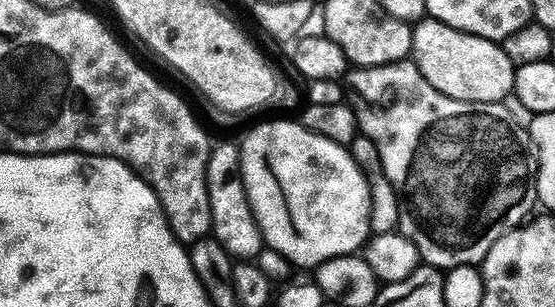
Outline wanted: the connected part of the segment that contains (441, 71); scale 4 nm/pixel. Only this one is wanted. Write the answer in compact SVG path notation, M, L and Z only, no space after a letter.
M425 16L413 26L411 58L412 61L417 63L417 67L423 72L423 76L431 84L431 88L435 88L455 100L505 102L513 94L515 63L507 56L504 45L492 38L475 36L451 28L447 24L443 24L438 18Z

